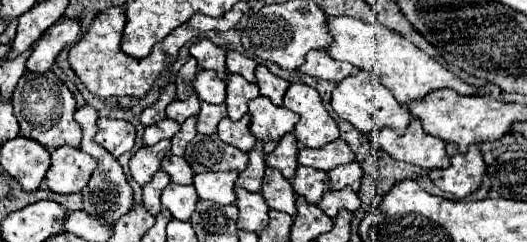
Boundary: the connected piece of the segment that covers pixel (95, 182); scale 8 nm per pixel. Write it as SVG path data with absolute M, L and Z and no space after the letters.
M83 106L75 112L75 120L81 124L81 130L83 130L83 138L81 138L81 144L79 144L79 150L83 150L85 154L93 156L97 160L97 168L93 170L93 176L87 184L87 190L83 190L83 210L91 216L99 216L101 220L105 220L109 226L115 226L115 222L131 212L133 208L133 190L131 186L127 184L127 178L121 170L121 164L111 156L107 154L107 150L103 150L103 146L99 146L97 142L93 142L93 136L95 136L95 130L97 130L97 110L91 108L91 106Z

